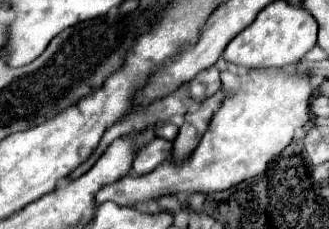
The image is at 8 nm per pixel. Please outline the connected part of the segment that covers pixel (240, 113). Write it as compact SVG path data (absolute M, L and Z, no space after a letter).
M251 69L247 75L235 75L231 71L221 73L221 91L225 93L219 109L215 111L209 129L201 137L197 149L193 155L183 161L183 163L173 163L165 161L161 163L155 171L135 177L127 175L121 177L117 183L103 187L97 193L97 203L103 201L115 201L115 203L129 203L133 205L135 201L145 201L149 197L159 197L159 193L211 193L211 191L225 191L249 177L257 177L267 169L267 163L277 157L291 141L295 135L295 129L305 127L309 121L309 103L311 103L311 77L305 73L297 71L281 71L281 69Z

